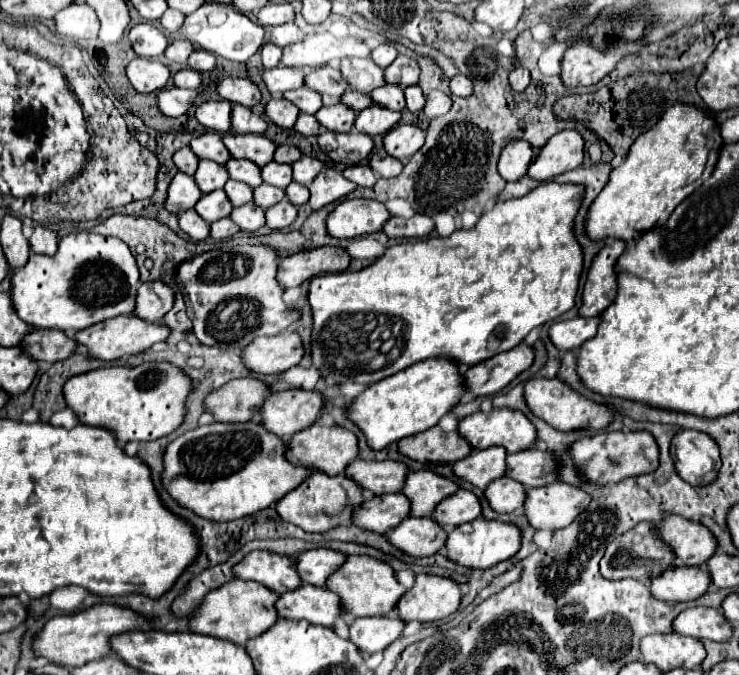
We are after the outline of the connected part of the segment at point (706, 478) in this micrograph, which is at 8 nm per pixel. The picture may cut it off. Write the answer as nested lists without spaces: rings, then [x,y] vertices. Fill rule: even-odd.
[[[679,430],[671,440],[671,456],[677,474],[691,486],[705,486],[721,468],[719,446],[697,430]]]

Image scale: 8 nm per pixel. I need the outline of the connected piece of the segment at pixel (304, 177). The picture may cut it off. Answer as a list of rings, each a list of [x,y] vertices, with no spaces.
[[[303,156],[303,158],[299,158],[297,162],[291,164],[293,180],[309,186],[313,182],[313,178],[319,174],[321,168],[323,168],[323,162],[319,162],[317,158],[311,158],[311,156]]]

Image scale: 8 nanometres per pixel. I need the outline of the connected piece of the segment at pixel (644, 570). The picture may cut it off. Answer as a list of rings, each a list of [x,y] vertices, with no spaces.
[[[641,522],[635,528],[631,528],[629,532],[625,532],[623,536],[617,536],[607,546],[605,556],[599,562],[599,572],[607,580],[635,578],[639,582],[647,582],[653,576],[659,576],[661,572],[671,568],[673,560],[675,560],[675,554],[671,552],[671,548],[667,548],[667,544],[661,544],[661,540],[657,540],[653,536],[653,524],[651,522]]]

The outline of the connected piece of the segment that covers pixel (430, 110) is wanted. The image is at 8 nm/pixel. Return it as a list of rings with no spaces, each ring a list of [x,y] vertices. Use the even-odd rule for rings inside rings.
[[[433,90],[425,96],[425,106],[423,106],[423,114],[427,118],[437,118],[437,116],[443,116],[445,112],[449,112],[451,108],[451,96],[445,94],[445,92],[439,92],[439,90]]]

